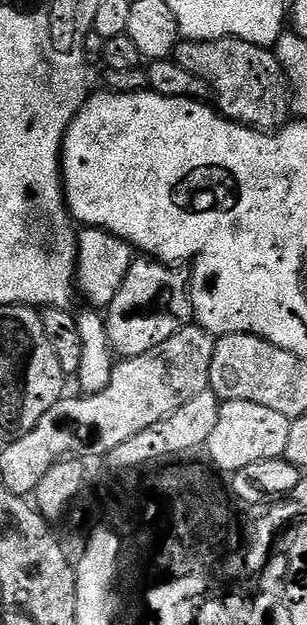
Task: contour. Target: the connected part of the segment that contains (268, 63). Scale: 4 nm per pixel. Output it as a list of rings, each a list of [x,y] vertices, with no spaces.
[[[239,37],[223,41],[179,40],[174,48],[173,61],[184,71],[192,71],[208,83],[216,98],[216,108],[229,121],[239,121],[252,129],[277,131],[291,120],[291,84],[274,51],[267,46],[248,43]]]

